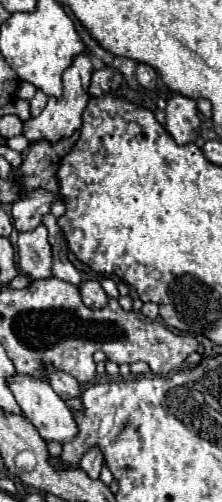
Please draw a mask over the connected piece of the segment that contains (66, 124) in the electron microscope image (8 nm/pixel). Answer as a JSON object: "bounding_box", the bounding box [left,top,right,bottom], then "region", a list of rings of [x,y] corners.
{"bounding_box":[23,54,93,142],"region":[[[77,54],[71,62],[71,66],[63,72],[63,96],[61,98],[49,98],[45,110],[41,112],[41,116],[31,118],[29,122],[25,122],[23,134],[29,142],[39,140],[39,136],[43,136],[45,140],[59,140],[59,136],[71,136],[75,130],[81,128],[81,114],[89,102],[89,84],[91,84],[91,74],[93,74],[93,64],[89,54]]]}

